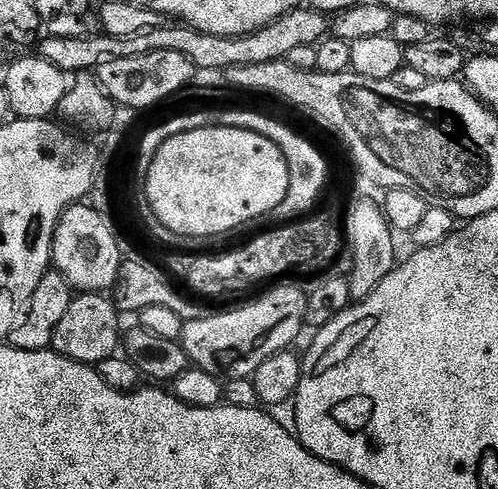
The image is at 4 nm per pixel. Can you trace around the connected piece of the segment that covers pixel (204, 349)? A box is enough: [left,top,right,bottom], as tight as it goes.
[180,284,306,380]

